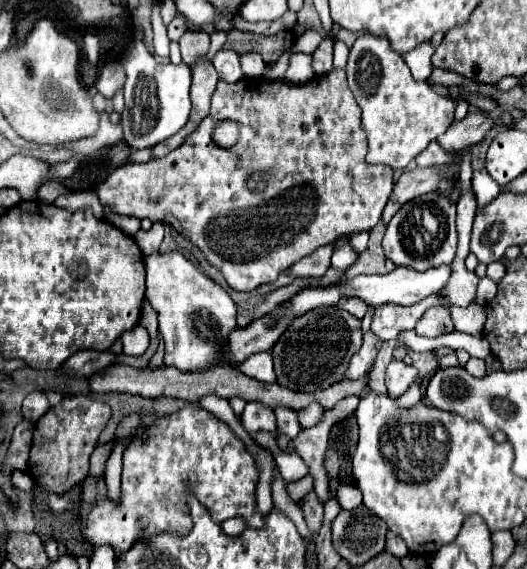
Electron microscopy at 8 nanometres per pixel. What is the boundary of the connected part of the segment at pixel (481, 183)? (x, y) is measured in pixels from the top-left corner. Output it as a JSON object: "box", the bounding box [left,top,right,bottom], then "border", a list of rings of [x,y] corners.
{"box":[473,168,501,206],"border":[[[485,168],[473,172],[473,190],[477,194],[477,206],[489,204],[497,196],[497,192],[501,192],[499,184],[487,174]]]}

